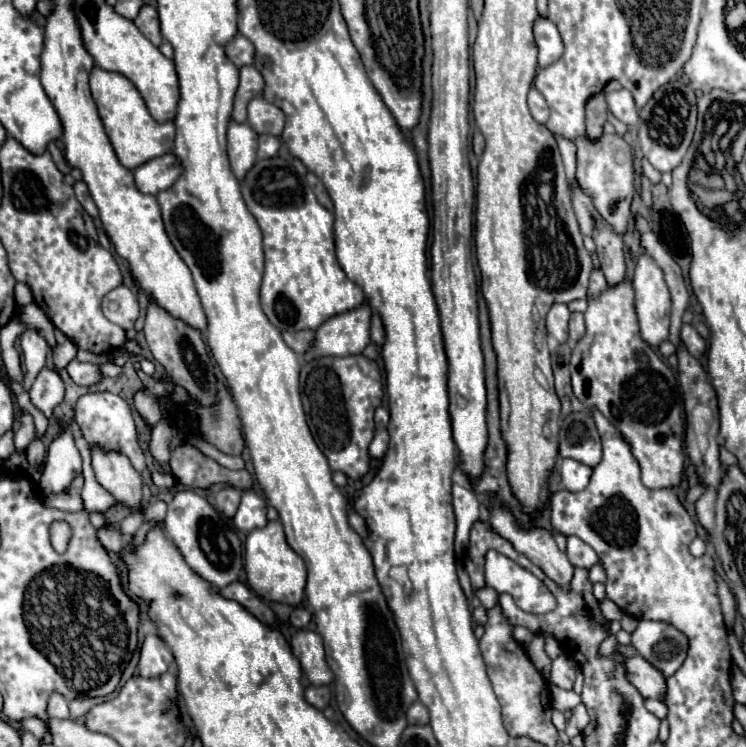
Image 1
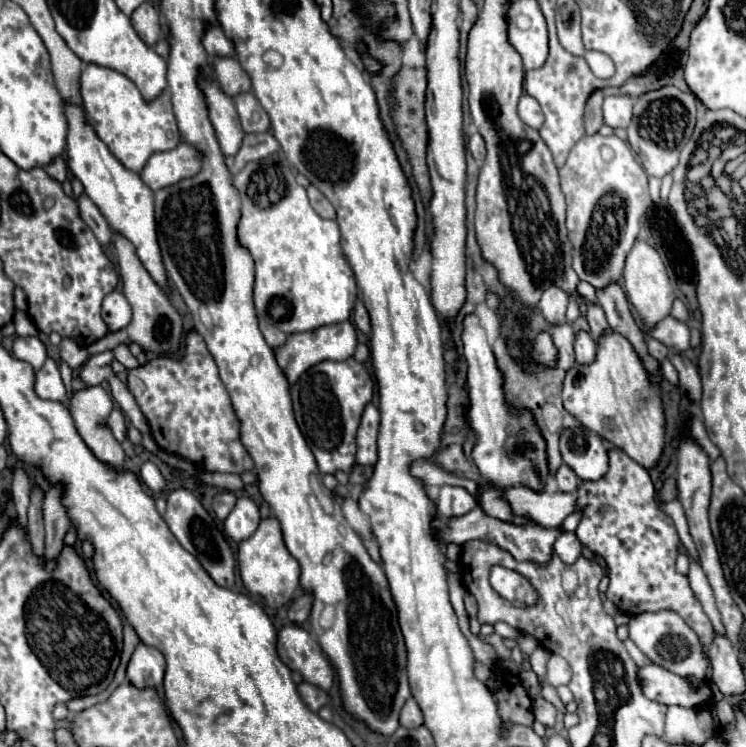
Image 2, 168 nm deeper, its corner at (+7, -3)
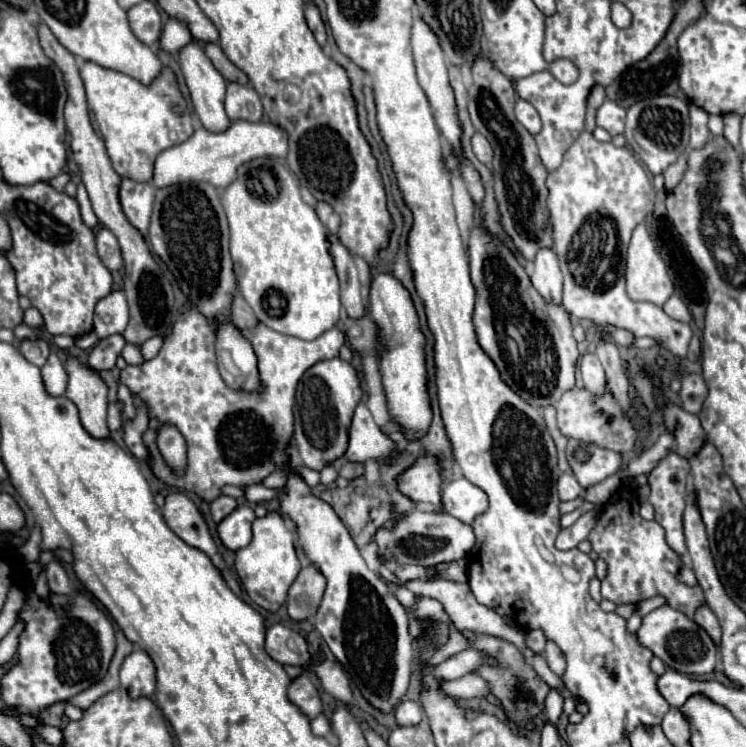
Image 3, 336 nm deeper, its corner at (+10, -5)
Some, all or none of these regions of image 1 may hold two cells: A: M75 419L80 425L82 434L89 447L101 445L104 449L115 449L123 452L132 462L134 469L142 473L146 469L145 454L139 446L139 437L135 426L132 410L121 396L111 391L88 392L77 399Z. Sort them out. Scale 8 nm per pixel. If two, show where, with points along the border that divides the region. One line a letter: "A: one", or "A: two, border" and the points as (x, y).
A: one

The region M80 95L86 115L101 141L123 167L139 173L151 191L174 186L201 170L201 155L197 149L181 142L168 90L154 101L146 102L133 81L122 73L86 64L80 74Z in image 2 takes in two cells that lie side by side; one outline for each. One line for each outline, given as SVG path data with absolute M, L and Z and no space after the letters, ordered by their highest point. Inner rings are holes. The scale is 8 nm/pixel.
M86 64L80 74L80 95L95 132L121 165L130 171L141 172L153 153L170 151L181 143L168 90L154 101L146 102L133 81L122 73L108 67Z
M181 142L170 151L153 153L139 175L151 191L157 192L195 176L201 167L201 155L197 149Z

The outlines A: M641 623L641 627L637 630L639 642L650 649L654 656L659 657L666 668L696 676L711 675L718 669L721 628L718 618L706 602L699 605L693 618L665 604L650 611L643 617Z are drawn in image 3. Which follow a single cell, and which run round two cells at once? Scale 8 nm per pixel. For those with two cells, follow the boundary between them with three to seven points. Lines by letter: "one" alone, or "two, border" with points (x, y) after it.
A: two, border (693, 618), (706, 632), (718, 646)

